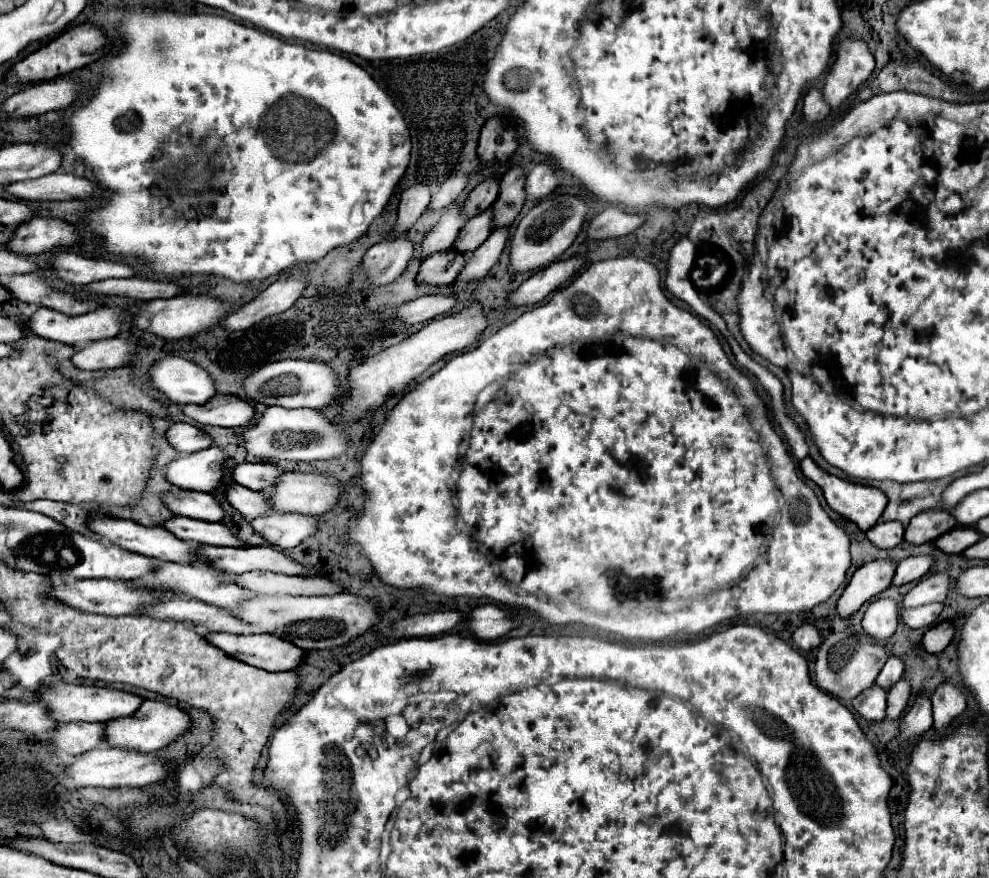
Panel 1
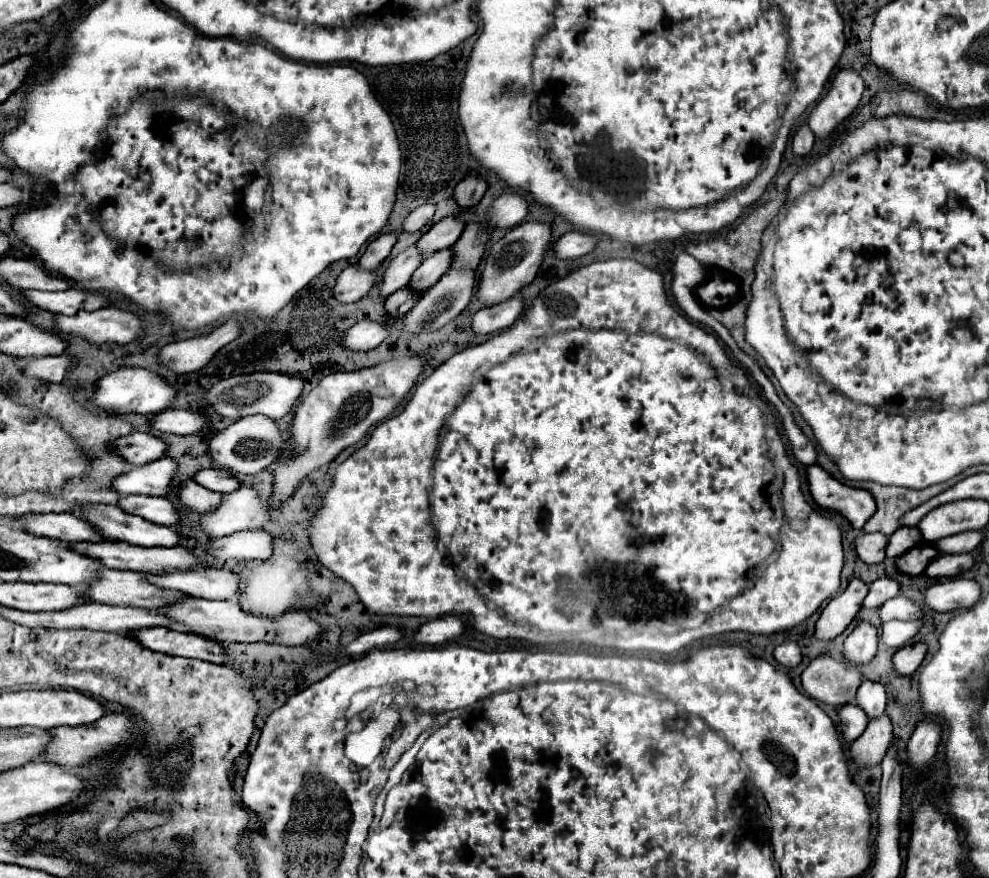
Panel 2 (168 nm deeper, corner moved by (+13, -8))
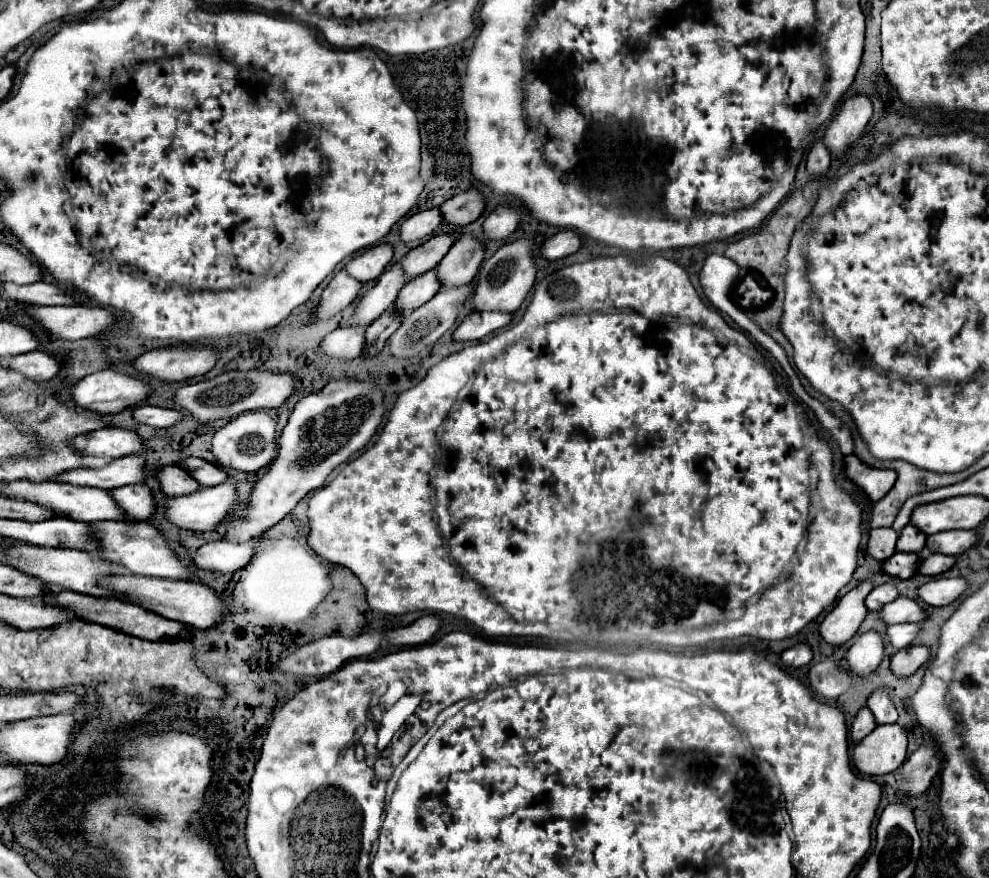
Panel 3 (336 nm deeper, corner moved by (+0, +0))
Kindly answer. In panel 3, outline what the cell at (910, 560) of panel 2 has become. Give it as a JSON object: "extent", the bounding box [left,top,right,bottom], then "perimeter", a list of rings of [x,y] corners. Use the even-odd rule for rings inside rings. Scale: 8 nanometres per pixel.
{"extent":[884,553,920,579],"perimeter":[[[894,553],[892,559],[888,559],[884,565],[884,571],[892,577],[900,577],[900,579],[910,579],[916,569],[920,567],[920,555],[918,553]]]}

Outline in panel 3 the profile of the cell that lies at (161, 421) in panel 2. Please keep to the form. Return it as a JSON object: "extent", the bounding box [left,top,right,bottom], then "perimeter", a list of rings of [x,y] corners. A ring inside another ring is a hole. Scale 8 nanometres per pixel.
{"extent":[134,405,184,427],"perimeter":[[[140,405],[134,411],[134,419],[138,423],[146,423],[152,427],[172,427],[184,419],[182,411],[166,409],[166,407],[152,407],[152,405]]]}

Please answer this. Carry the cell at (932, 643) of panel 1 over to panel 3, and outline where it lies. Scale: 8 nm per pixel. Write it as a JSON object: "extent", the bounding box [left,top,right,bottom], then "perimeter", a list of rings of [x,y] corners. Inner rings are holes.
{"extent":[890,645,930,677],"perimeter":[[[912,645],[912,647],[906,647],[902,651],[898,651],[894,657],[892,657],[892,665],[890,669],[900,675],[900,677],[908,677],[912,673],[916,673],[930,657],[930,649],[924,647],[924,645]]]}

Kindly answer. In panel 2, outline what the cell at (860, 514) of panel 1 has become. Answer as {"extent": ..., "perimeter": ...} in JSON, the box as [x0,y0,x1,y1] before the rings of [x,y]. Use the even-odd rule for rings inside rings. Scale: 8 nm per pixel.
{"extent":[807,465,875,529],"perimeter":[[[819,465],[807,467],[807,477],[813,499],[821,507],[841,513],[845,519],[851,521],[855,529],[861,529],[865,521],[875,513],[875,499],[869,491],[839,483]]]}

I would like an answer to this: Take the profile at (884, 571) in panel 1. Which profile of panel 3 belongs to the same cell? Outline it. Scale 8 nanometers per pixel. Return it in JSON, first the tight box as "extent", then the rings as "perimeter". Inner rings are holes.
{"extent":[820,581,874,645],"perimeter":[[[862,581],[858,587],[848,591],[826,615],[826,619],[820,623],[820,635],[828,643],[842,645],[854,637],[860,623],[868,615],[864,599],[872,589],[874,589],[872,581]]]}

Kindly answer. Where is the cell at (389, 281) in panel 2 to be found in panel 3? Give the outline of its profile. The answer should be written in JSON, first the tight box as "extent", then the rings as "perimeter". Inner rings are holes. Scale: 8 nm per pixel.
{"extent":[354,263,406,327],"perimeter":[[[394,263],[388,271],[384,271],[376,285],[360,299],[358,309],[354,313],[354,325],[356,327],[368,327],[372,321],[376,321],[386,309],[390,309],[400,293],[400,289],[406,285],[406,273],[402,269],[402,263]]]}

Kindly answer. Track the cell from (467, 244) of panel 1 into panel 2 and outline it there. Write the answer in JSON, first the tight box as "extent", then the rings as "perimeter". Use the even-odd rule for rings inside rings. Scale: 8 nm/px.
{"extent":[407,249,451,293],"perimeter":[[[451,249],[433,253],[413,273],[407,289],[415,291],[415,293],[425,293],[427,289],[431,289],[431,285],[435,285],[441,279],[441,275],[449,269],[449,265],[451,265]]]}

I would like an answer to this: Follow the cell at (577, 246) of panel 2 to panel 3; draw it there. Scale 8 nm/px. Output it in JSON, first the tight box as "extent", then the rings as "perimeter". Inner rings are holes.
{"extent":[540,229,582,261],"perimeter":[[[568,229],[568,231],[560,231],[554,237],[546,239],[540,253],[542,253],[542,257],[556,261],[556,259],[564,259],[564,257],[576,253],[580,247],[582,247],[580,235],[572,229]]]}

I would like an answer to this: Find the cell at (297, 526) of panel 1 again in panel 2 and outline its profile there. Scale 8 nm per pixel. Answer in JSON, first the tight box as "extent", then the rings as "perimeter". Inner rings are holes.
{"extent":[207,529,271,561],"perimeter":[[[263,529],[239,531],[223,539],[211,539],[207,553],[219,561],[227,559],[267,559],[271,557],[271,535]]]}

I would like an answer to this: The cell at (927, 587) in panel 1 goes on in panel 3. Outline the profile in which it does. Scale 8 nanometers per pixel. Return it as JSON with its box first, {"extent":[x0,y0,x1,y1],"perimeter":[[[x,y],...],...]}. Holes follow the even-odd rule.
{"extent":[882,595,928,625],"perimeter":[[[900,595],[898,599],[894,599],[892,603],[882,607],[882,619],[886,625],[894,625],[894,623],[912,623],[912,621],[924,621],[928,615],[926,611],[910,597]]]}

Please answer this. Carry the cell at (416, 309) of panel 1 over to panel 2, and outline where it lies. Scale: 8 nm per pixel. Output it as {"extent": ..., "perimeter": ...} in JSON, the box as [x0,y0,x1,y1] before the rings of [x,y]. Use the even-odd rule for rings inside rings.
{"extent":[343,321,387,351],"perimeter":[[[361,321],[347,329],[347,335],[343,335],[343,347],[351,351],[371,351],[375,349],[383,339],[387,337],[387,325],[385,323],[373,323],[373,321]]]}

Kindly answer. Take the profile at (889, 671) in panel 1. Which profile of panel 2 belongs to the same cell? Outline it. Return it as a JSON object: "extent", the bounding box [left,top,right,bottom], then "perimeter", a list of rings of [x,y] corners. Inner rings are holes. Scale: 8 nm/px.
{"extent":[855,681,885,719],"perimeter":[[[863,681],[863,685],[857,691],[855,705],[861,707],[869,719],[881,717],[885,711],[885,689],[883,685],[875,681]]]}

